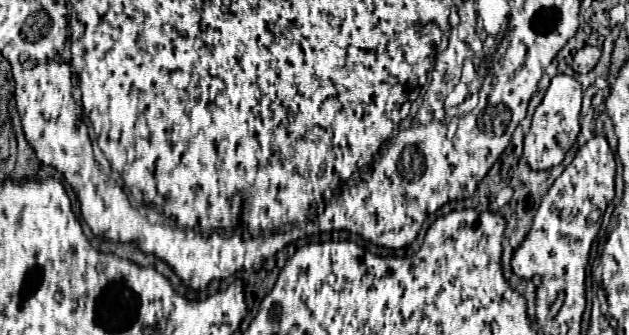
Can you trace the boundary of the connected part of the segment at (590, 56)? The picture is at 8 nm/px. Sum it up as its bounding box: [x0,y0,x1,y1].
[572,47,600,73]

